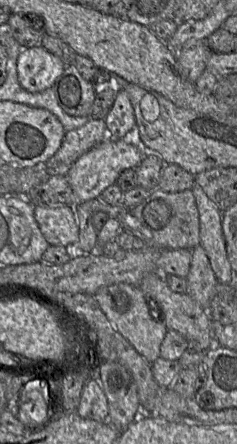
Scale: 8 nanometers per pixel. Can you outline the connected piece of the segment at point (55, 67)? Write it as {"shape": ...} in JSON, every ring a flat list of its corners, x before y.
{"shape":[[41,45,23,48,17,59,18,81,26,91,39,93,52,87,66,66]]}

